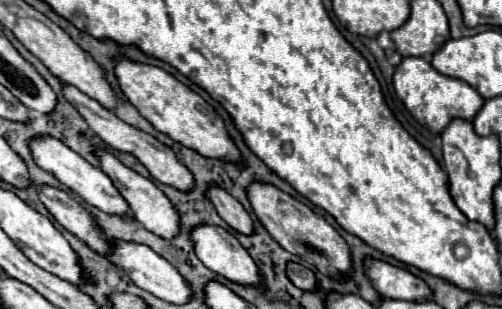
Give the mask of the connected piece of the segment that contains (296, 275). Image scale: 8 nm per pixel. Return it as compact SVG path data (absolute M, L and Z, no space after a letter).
M290 263L288 265L288 277L294 285L298 285L300 289L314 289L316 287L316 279L314 279L314 273L302 265L296 265L296 263Z

